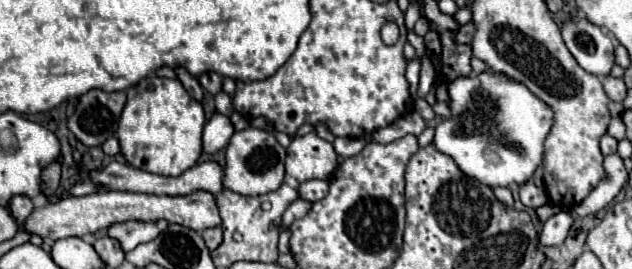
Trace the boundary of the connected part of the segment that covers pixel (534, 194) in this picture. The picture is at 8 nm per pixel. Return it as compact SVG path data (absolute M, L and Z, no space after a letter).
M526 182L520 188L520 202L526 208L534 208L536 210L536 208L540 208L540 206L546 204L546 194L534 182Z

